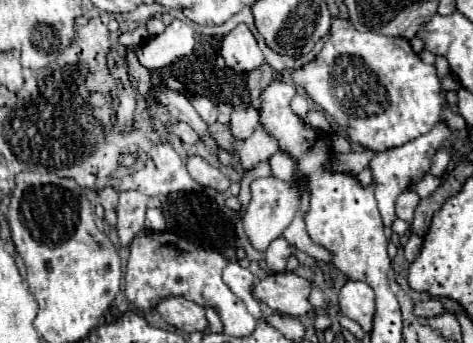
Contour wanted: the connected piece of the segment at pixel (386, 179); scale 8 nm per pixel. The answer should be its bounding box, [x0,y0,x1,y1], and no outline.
[369,121,453,225]

